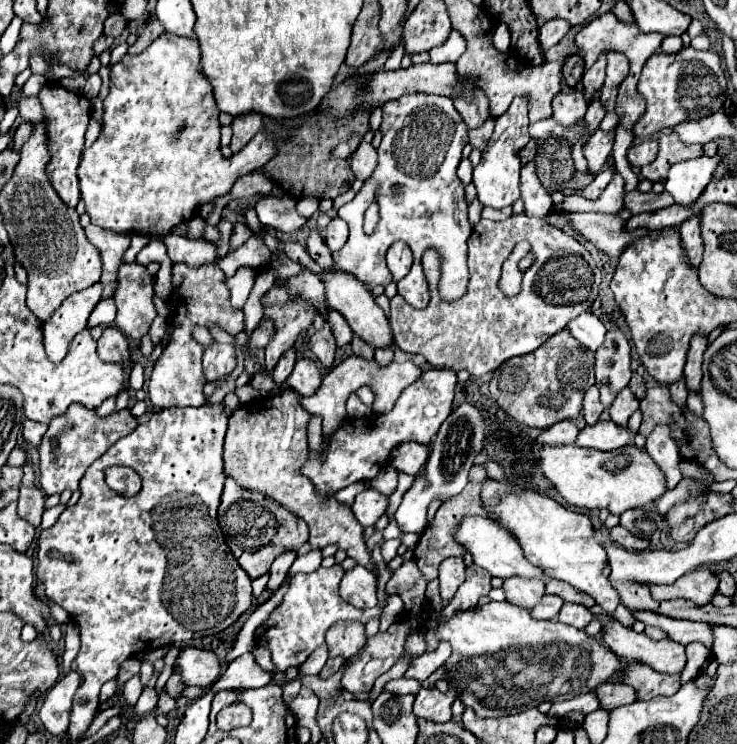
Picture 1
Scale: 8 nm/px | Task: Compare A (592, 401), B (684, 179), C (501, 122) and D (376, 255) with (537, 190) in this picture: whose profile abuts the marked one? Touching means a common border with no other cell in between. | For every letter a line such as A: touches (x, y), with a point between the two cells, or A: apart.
A: apart
B: apart
C: touches (519, 181)
D: apart

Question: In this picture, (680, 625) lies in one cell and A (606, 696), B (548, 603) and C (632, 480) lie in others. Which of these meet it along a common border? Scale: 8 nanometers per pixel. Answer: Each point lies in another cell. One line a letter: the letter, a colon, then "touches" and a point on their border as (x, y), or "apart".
A: apart
B: apart
C: apart

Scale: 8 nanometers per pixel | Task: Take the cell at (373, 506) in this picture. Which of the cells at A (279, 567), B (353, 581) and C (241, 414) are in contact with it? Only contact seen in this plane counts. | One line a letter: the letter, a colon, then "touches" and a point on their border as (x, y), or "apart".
A: apart
B: apart
C: touches (356, 518)

